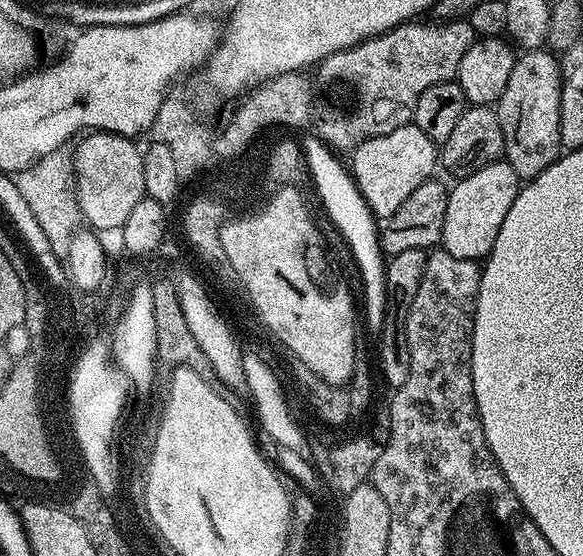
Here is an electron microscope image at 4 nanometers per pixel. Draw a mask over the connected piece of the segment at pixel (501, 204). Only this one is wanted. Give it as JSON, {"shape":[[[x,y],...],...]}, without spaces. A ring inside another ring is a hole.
{"shape":[[[501,160],[486,164],[486,168],[478,168],[473,174],[465,174],[457,182],[460,183],[448,192],[443,249],[448,250],[450,256],[462,256],[462,260],[487,259],[494,248],[494,240],[498,240],[498,232],[502,232],[506,212],[510,212],[520,194],[522,180],[507,160]]]}

